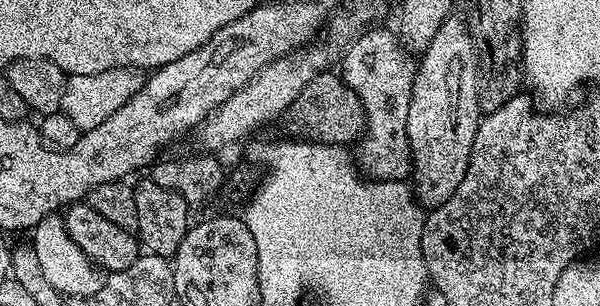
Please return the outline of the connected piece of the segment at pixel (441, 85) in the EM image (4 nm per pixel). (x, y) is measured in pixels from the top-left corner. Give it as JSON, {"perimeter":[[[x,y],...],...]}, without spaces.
{"perimeter":[[[449,17],[419,56],[406,117],[412,151],[412,191],[423,208],[440,207],[461,185],[481,118],[479,55],[463,20]]]}

